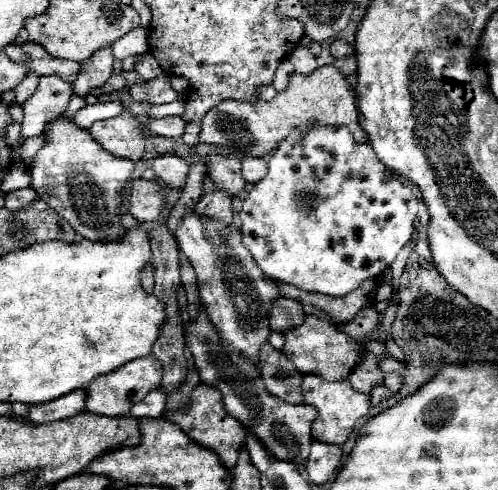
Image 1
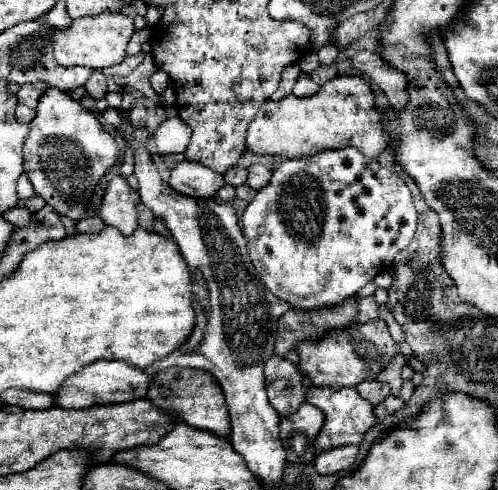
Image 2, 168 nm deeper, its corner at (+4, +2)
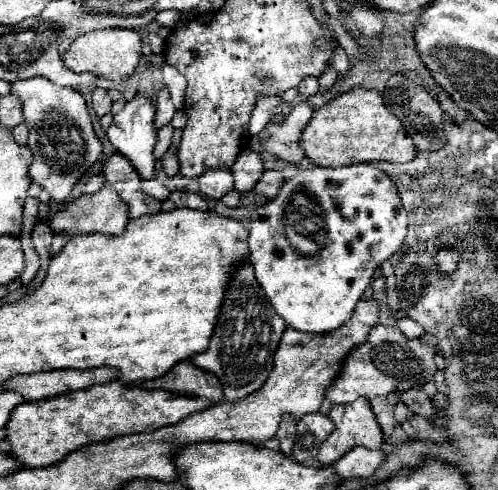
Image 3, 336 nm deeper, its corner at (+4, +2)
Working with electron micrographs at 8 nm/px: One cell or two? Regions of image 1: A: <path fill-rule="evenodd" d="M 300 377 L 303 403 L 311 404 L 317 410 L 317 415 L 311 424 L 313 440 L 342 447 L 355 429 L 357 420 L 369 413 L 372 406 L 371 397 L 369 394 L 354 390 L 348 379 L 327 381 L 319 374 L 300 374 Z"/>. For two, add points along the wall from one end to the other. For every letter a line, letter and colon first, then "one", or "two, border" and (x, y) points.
A: one

